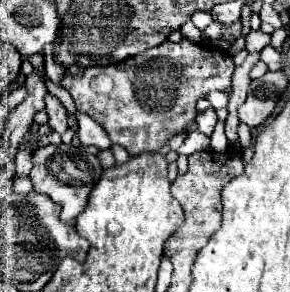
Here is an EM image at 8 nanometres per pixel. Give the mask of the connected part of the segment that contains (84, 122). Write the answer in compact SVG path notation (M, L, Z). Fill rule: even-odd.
M75 111L75 119L77 119L77 125L79 125L79 139L83 145L95 145L97 149L109 149L113 143L107 135L107 131L95 123L87 113L83 111Z

